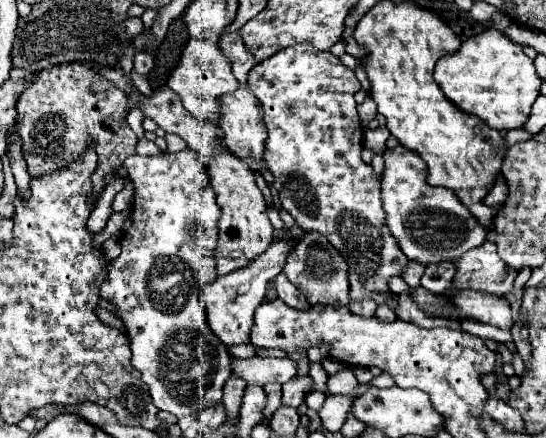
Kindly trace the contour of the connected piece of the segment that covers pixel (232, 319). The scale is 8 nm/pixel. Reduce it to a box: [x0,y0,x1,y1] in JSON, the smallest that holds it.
[200,227,304,347]

